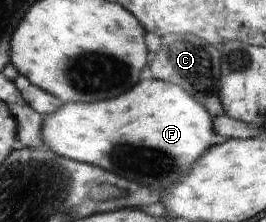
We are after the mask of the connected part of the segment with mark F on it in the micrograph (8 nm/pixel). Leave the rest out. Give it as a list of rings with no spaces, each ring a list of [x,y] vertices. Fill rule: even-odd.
[[[141,81],[137,89],[125,92],[125,97],[115,97],[98,102],[67,102],[54,115],[45,117],[43,138],[44,147],[54,150],[64,158],[91,165],[101,165],[111,173],[117,173],[118,179],[136,181],[149,185],[155,191],[165,191],[171,185],[179,183],[189,171],[191,163],[211,147],[213,117],[191,99],[181,86],[165,81]]]

